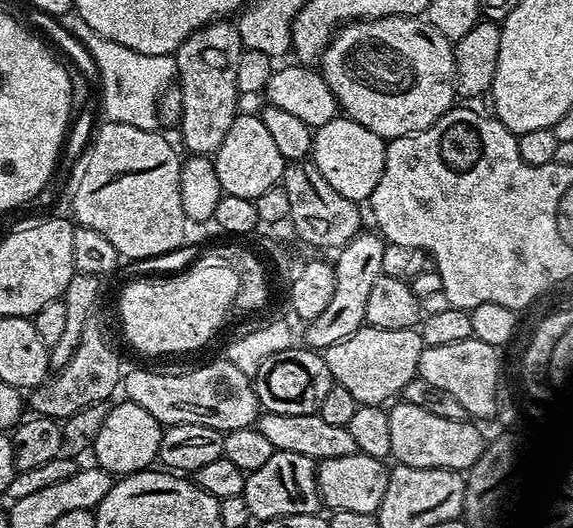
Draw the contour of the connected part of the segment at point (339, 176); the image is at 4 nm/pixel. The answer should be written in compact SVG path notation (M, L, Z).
M337 117L315 128L310 162L316 166L318 173L322 173L322 177L326 177L326 185L330 185L334 193L342 193L342 197L360 205L363 199L365 202L372 198L372 190L384 168L385 146L386 140L378 137L378 133L370 133L370 129L350 118Z

